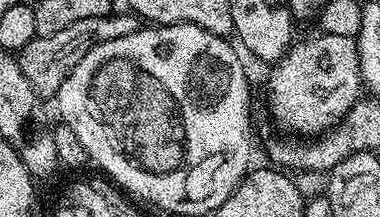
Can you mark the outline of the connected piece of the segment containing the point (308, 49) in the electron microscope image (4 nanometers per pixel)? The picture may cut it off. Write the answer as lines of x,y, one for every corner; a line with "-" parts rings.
320,33
319,38
298,42
270,67
267,102
284,131
295,136
319,136
340,123
361,98
359,47
355,38

